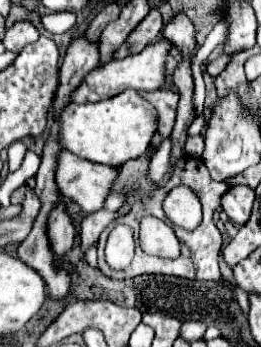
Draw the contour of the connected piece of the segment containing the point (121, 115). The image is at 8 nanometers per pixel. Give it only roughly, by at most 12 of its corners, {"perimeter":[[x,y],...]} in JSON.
{"perimeter":[[134,89],[62,109],[58,143],[118,167],[148,149],[156,109]]}

